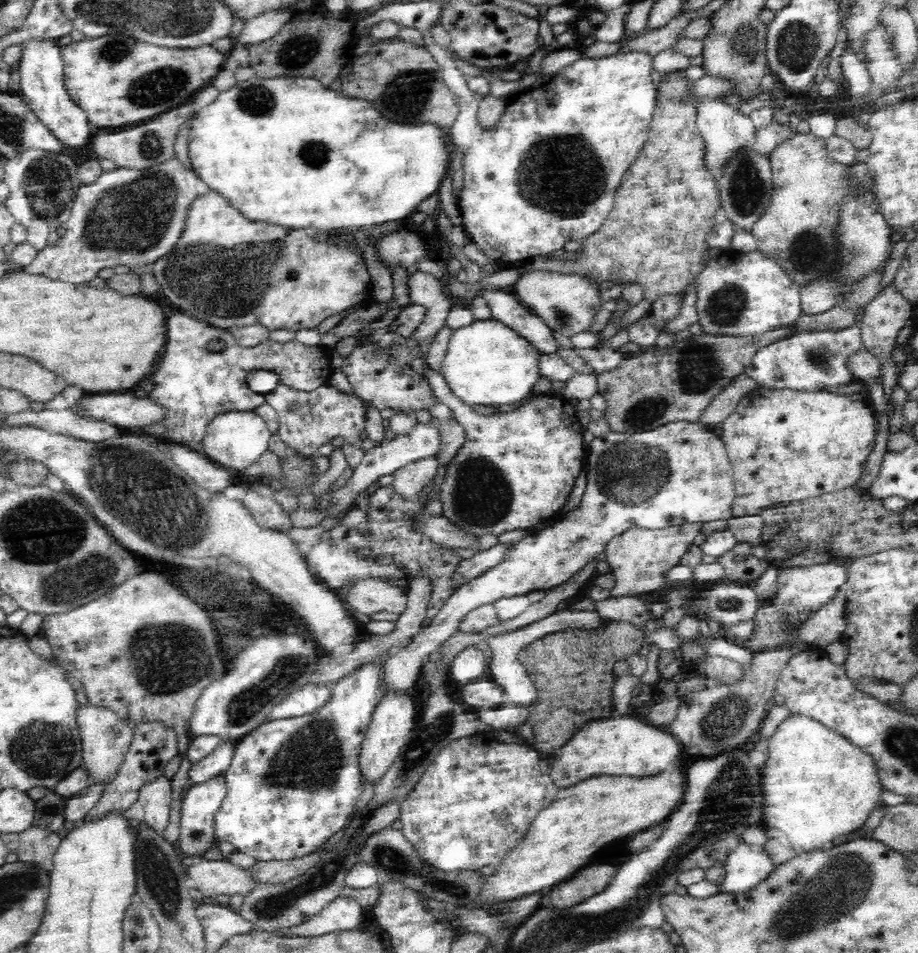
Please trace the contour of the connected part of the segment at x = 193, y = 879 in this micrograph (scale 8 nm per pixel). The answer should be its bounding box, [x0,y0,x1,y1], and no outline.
[186,858,258,896]

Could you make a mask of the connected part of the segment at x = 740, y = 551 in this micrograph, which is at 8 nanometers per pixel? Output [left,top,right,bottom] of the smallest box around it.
[717,542,768,584]

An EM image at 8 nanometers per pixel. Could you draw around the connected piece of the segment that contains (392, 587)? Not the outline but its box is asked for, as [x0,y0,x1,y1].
[342,577,406,615]

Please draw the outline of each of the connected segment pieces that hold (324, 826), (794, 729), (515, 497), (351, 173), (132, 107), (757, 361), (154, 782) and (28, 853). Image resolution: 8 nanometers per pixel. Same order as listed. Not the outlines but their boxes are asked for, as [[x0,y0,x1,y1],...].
[[214,657,384,861],[761,713,883,853],[425,363,587,535],[188,76,450,232],[62,33,227,130],[745,322,863,392],[137,776,173,835],[18,824,62,872]]

